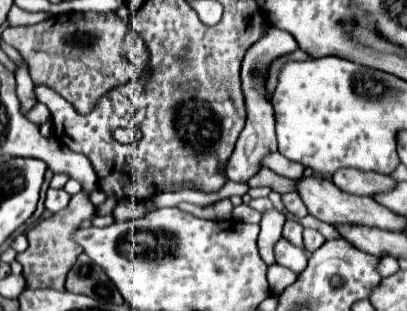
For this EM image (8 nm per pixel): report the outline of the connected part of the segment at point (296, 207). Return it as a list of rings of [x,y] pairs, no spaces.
[[[287,192],[287,194],[283,194],[281,196],[281,202],[283,202],[283,206],[295,216],[295,218],[303,218],[303,216],[307,216],[307,208],[305,208],[305,204],[299,200],[299,194],[297,192]]]

